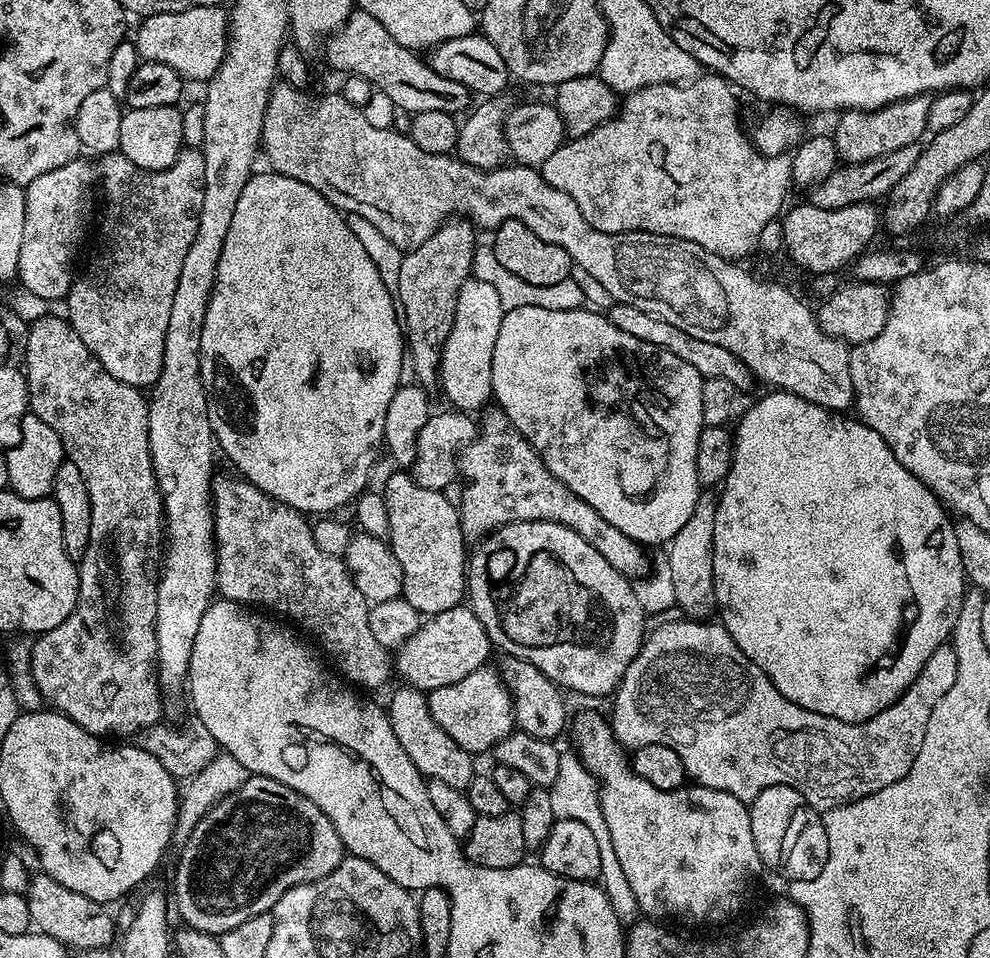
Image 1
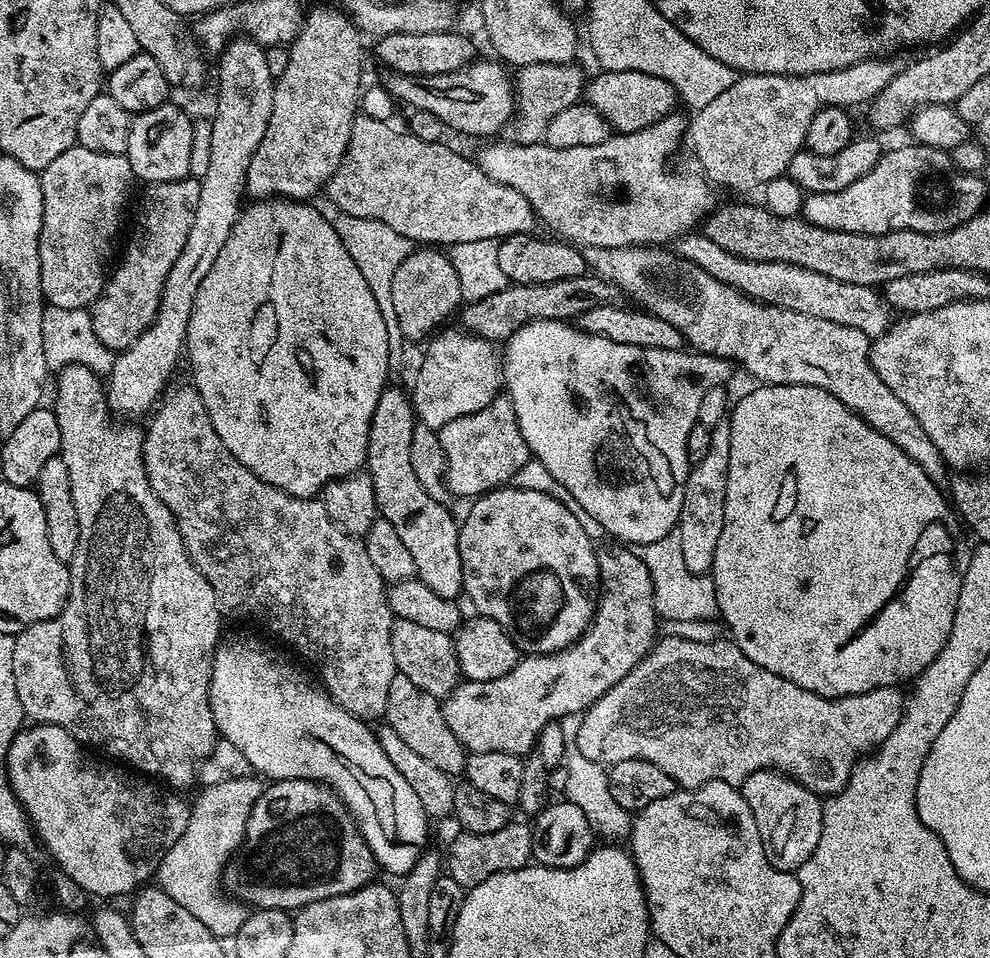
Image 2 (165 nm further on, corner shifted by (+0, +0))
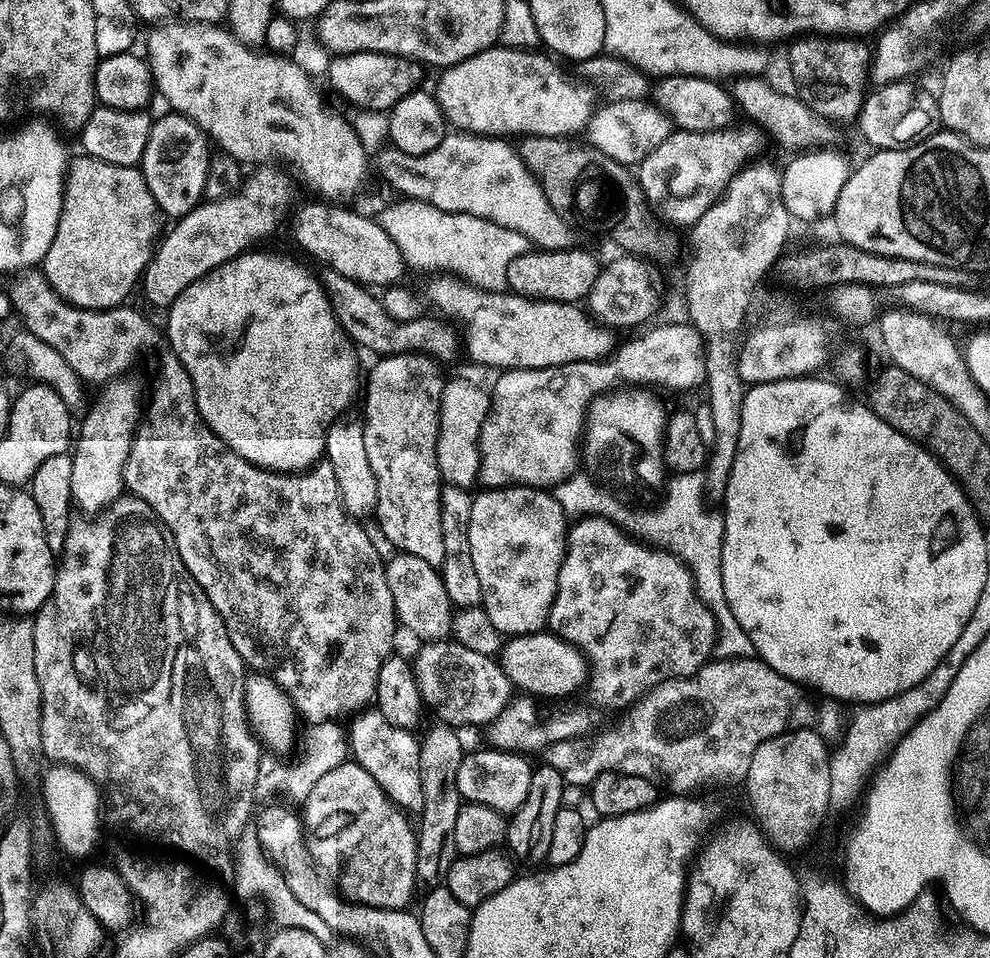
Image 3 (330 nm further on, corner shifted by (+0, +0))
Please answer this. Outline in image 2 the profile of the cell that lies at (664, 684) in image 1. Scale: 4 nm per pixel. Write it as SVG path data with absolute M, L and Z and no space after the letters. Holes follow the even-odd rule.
M664 636L657 639L652 651L637 664L633 672L626 674L626 678L622 678L622 682L618 682L601 700L591 704L583 713L574 748L575 751L581 752L586 758L592 759L594 763L603 766L611 766L623 760L654 762L654 766L658 766L658 770L666 770L666 774L670 774L672 781L684 790L699 790L702 785L711 780L721 780L727 784L740 786L755 772L767 770L782 772L798 781L806 790L815 792L821 798L827 798L835 796L837 792L848 785L848 779L852 777L852 769L855 768L856 761L861 759L862 754L871 753L879 748L880 744L886 742L886 738L890 738L890 734L894 734L898 722L904 716L906 707L905 693L903 696L900 691L899 687L889 686L887 688L875 688L857 696L839 698L819 696L778 674L770 674L770 670L750 662L750 658L746 658L746 654L742 654L742 650L731 639L719 638L710 642L692 642L678 636Z

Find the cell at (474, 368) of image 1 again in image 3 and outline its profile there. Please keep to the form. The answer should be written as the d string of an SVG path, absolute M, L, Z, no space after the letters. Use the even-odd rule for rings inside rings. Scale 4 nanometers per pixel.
M449 379L440 396L440 433L436 439L436 461L440 475L449 484L471 489L480 473L480 431L488 417L490 396L468 380Z

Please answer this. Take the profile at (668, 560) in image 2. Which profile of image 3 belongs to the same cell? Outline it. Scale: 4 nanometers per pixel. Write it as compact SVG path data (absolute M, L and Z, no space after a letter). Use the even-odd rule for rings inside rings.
M580 470L573 472L571 476L567 476L559 484L555 485L554 495L556 501L565 506L571 506L571 504L592 504L591 511L595 515L604 516L608 520L614 521L618 527L624 529L629 536L635 538L637 541L643 542L653 548L658 548L662 552L668 552L672 556L676 556L688 568L688 573L692 576L692 585L696 588L696 597L712 612L713 617L721 618L720 616L724 616L724 624L722 620L718 632L722 640L724 636L724 648L728 651L725 653L731 654L736 658L748 658L754 652L752 643L748 635L742 630L742 626L738 626L734 614L728 611L726 594L722 590L722 538L724 537L724 518L719 511L711 512L704 505L704 475L705 473L703 471L682 472L673 475L663 489L662 495L664 495L664 501L657 508L631 508L630 505L623 504L616 497L619 495L613 494L607 487L597 483L591 475L585 474Z

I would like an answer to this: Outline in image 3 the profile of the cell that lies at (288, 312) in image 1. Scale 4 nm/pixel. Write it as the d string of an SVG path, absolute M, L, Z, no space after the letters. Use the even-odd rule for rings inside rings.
M249 250L242 256L235 256L230 262L218 266L207 276L186 286L186 290L182 290L182 294L178 294L178 298L167 309L168 340L172 343L171 351L180 359L182 366L186 366L194 382L196 408L209 424L212 433L222 438L226 446L230 446L251 464L257 464L270 472L300 474L311 469L325 455L324 443L328 437L328 429L337 423L343 417L340 415L351 406L352 399L356 396L356 387L359 384L361 387L362 384L362 372L360 376L360 364L356 361L357 349L334 314L332 303L324 293L321 277L317 273L315 276L306 265L299 264L288 256L275 256L272 252L260 251Z

